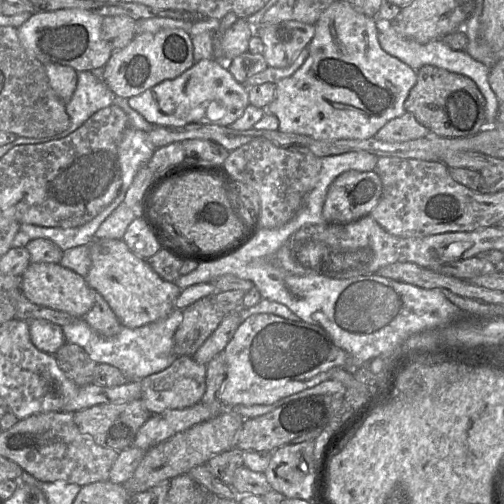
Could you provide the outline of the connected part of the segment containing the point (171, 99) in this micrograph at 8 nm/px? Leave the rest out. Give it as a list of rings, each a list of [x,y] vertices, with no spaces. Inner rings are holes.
[[[200,60],[177,78],[164,80],[127,100],[131,108],[155,125],[184,126],[201,123],[230,126],[250,104],[248,89],[236,81],[227,68],[227,62]]]

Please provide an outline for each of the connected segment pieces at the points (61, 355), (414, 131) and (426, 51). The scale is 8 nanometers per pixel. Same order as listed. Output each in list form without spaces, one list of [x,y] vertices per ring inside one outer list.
[[[65,343],[54,354],[60,369],[78,386],[91,384],[97,365],[77,344]]]
[[[406,112],[402,116],[388,121],[374,138],[387,142],[404,142],[429,135],[429,130],[421,125],[412,114]]]
[[[377,19],[377,28],[379,30],[378,40],[382,49],[389,55],[396,57],[407,64],[415,71],[425,65],[432,65],[471,78],[478,86],[486,101],[486,127],[488,125],[496,124],[498,115],[498,99],[489,83],[489,72],[491,68],[472,58],[466,51],[455,51],[451,49],[442,39],[433,40],[428,43],[419,43],[414,40],[401,37],[393,29],[390,21],[387,20]]]

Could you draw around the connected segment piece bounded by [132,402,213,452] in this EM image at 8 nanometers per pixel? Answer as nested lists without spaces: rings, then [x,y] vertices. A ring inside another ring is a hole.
[[[201,402],[183,409],[170,409],[152,414],[137,432],[132,446],[147,452],[176,433],[212,417],[211,410]]]

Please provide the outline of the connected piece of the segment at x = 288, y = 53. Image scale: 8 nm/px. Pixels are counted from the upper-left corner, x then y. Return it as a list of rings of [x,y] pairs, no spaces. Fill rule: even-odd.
[[[294,20],[253,27],[264,44],[263,56],[270,67],[289,67],[306,48],[315,33],[315,26]]]

